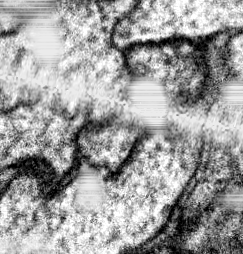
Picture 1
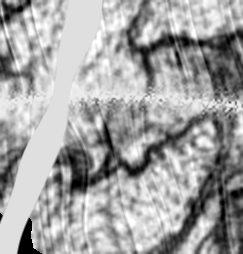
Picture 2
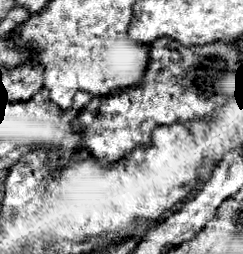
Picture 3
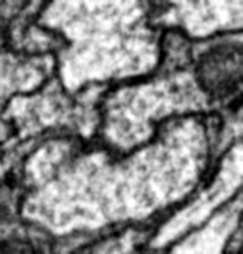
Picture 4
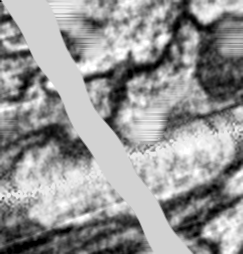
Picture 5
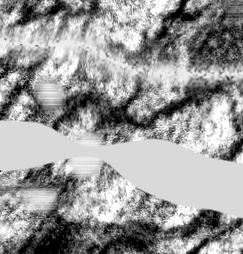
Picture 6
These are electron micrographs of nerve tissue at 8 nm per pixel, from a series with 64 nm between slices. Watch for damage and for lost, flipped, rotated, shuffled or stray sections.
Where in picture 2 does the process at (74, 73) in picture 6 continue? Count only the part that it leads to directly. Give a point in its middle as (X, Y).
(22, 125)

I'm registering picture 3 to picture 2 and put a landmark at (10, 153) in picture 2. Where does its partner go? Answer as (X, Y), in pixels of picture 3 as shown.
(2, 160)

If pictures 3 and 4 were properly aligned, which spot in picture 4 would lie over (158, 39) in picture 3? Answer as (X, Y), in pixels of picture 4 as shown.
(166, 34)

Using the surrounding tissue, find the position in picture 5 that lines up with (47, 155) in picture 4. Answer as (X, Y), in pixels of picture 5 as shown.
(27, 169)

